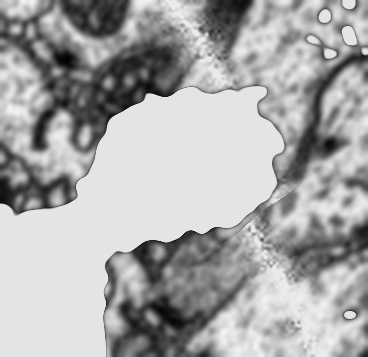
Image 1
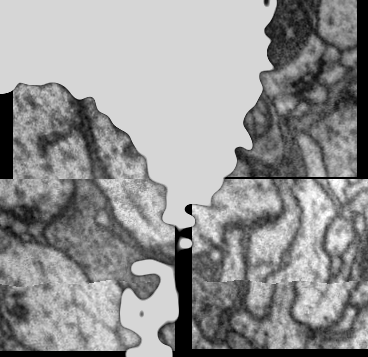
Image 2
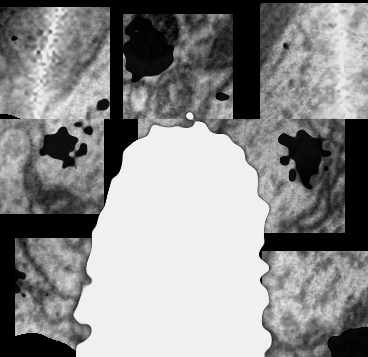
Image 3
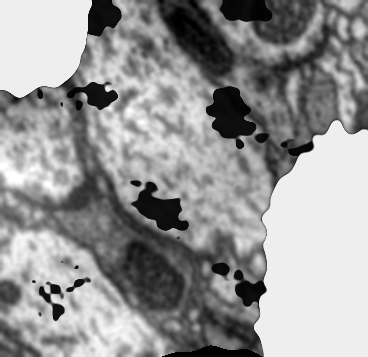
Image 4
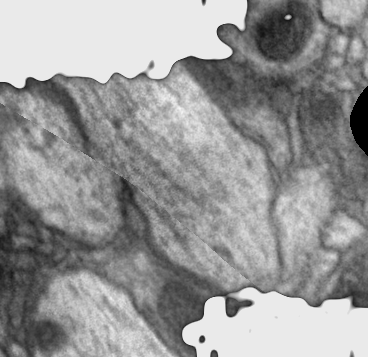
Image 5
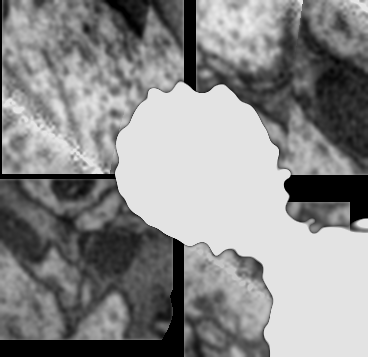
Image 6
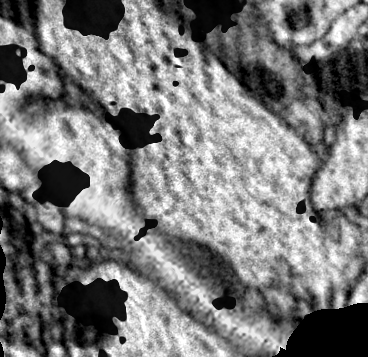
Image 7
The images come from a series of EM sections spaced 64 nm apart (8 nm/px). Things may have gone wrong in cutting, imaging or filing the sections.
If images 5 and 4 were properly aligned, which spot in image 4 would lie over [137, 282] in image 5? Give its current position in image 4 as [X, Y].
[100, 243]

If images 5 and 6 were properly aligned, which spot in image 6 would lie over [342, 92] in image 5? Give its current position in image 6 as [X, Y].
[134, 236]

